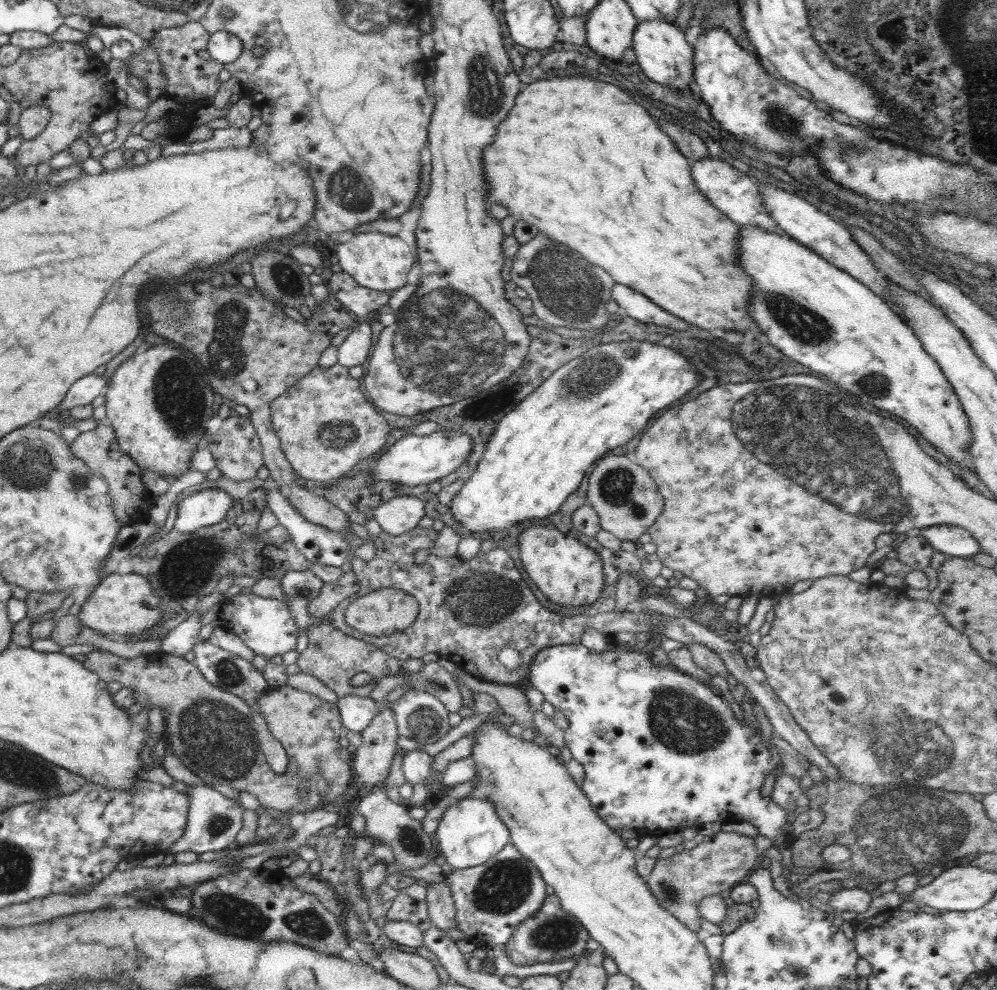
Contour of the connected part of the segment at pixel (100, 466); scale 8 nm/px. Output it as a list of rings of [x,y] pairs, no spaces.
[[[107,422],[100,423],[94,430],[82,432],[72,444],[68,446],[70,452],[87,466],[94,476],[106,482],[111,498],[113,513],[121,528],[135,522],[150,521],[150,509],[154,506],[154,496],[142,483],[142,468],[140,468],[126,453],[122,452],[115,432]]]

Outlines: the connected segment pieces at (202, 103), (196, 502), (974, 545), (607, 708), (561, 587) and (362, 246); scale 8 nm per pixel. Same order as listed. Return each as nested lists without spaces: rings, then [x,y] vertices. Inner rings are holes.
[[[200,21],[188,22],[182,26],[172,28],[161,28],[151,39],[150,46],[158,53],[160,68],[162,68],[162,78],[166,78],[166,97],[179,100],[179,111],[182,112],[184,123],[171,125],[162,136],[161,142],[153,142],[146,147],[144,152],[148,160],[156,160],[161,156],[160,149],[171,142],[182,142],[185,132],[197,126],[193,124],[198,108],[210,107],[213,104],[214,95],[222,87],[219,73],[224,69],[224,64],[214,60],[207,49],[210,40],[208,32]]]
[[[206,489],[180,501],[174,529],[194,532],[196,528],[218,524],[232,512],[233,497],[221,489]]]
[[[949,524],[913,529],[909,533],[898,533],[891,546],[895,548],[900,546],[908,535],[914,534],[923,536],[935,551],[942,552],[945,556],[971,558],[981,551],[981,546],[970,532]]]
[[[581,642],[578,644],[563,644],[551,646],[537,652],[529,668],[529,678],[526,685],[536,688],[544,699],[554,708],[561,710],[568,719],[568,728],[564,730],[564,740],[570,749],[573,759],[582,763],[585,777],[581,789],[589,798],[592,808],[604,819],[604,822],[613,828],[630,828],[638,834],[645,836],[650,832],[657,831],[678,831],[685,828],[699,828],[706,822],[744,821],[753,824],[759,834],[774,841],[776,847],[786,838],[783,833],[783,826],[786,824],[787,812],[780,808],[770,796],[762,796],[760,788],[764,784],[764,776],[774,772],[783,772],[783,762],[780,751],[771,744],[769,749],[762,743],[760,730],[751,728],[748,724],[743,725],[736,718],[734,713],[720,696],[716,695],[711,688],[700,682],[699,679],[690,677],[670,667],[656,667],[647,650],[639,648],[626,648],[617,645],[608,647],[607,651],[597,653],[586,648]]]
[[[532,526],[520,536],[520,560],[528,578],[552,602],[564,606],[594,604],[604,589],[605,576],[600,556],[577,539],[552,526]]]
[[[382,232],[356,233],[348,242],[336,244],[336,256],[342,270],[354,277],[358,284],[375,291],[392,292],[412,280],[416,253],[397,235]]]

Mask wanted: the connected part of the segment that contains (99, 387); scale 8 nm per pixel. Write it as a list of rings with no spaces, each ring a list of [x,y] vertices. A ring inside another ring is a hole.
[[[94,373],[79,378],[70,386],[57,411],[72,410],[76,406],[90,404],[107,386],[103,377]]]

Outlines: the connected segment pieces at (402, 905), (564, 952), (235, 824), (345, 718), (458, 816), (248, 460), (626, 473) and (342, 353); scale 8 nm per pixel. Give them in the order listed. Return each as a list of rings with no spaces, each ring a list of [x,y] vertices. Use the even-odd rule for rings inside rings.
[[[413,883],[398,891],[392,908],[386,914],[388,921],[407,921],[418,927],[422,933],[433,925],[428,917],[427,890],[418,883]]]
[[[552,894],[552,896],[546,896],[542,908],[536,911],[534,916],[518,924],[518,928],[505,944],[505,954],[513,964],[523,966],[544,962],[563,962],[584,953],[588,940],[586,929],[574,916],[560,907],[559,899]]]
[[[188,784],[188,787],[188,791],[184,793],[189,796],[188,820],[184,834],[168,850],[167,854],[175,855],[177,852],[189,851],[199,855],[203,852],[224,850],[234,846],[236,834],[242,828],[243,807],[208,784]]]
[[[349,695],[337,702],[344,729],[362,732],[381,711],[381,704],[368,698]]]
[[[464,797],[449,801],[438,828],[434,832],[434,840],[440,852],[440,861],[445,861],[456,869],[480,866],[511,842],[508,827],[499,819],[495,806],[486,799]]]
[[[234,413],[226,418],[216,435],[208,440],[207,448],[212,453],[216,467],[224,478],[243,482],[258,476],[258,470],[264,467],[261,443],[248,417]]]
[[[631,456],[603,457],[592,466],[586,477],[589,484],[587,502],[597,512],[601,528],[621,541],[636,542],[654,524],[664,508],[664,498],[658,494],[654,480]]]
[[[357,320],[352,332],[337,348],[337,362],[346,368],[360,366],[370,356],[372,333],[369,320]]]

